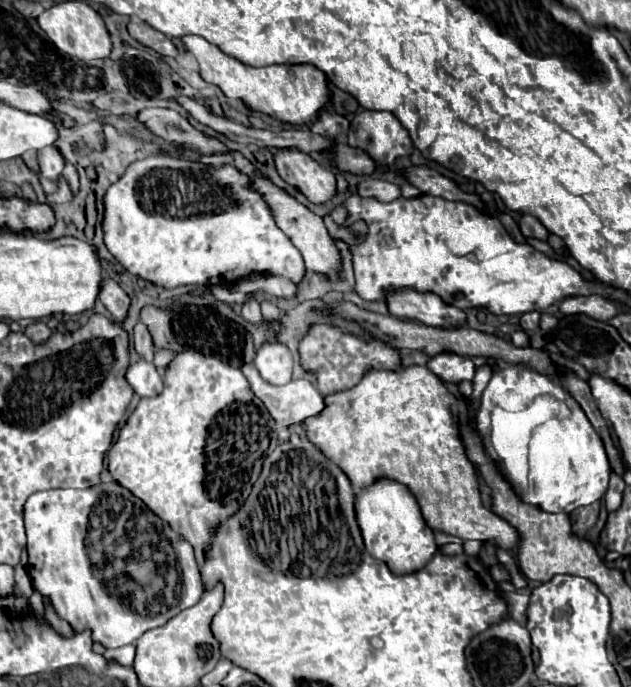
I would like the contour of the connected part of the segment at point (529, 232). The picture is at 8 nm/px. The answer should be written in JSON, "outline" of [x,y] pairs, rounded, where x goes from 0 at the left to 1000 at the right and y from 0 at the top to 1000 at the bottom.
{"outline":[[[830,311],[824,320],[824,335],[834,346],[849,346],[849,349],[868,349],[872,338],[859,329],[859,323],[853,323],[853,317]]]}

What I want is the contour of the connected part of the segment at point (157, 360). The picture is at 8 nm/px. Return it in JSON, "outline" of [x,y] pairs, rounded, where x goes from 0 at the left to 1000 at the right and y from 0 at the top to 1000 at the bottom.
{"outline":[[[247,509],[247,518],[244,518],[244,533],[254,539],[254,541],[260,541],[266,533],[269,533],[269,527],[276,524],[276,512],[273,509]]]}

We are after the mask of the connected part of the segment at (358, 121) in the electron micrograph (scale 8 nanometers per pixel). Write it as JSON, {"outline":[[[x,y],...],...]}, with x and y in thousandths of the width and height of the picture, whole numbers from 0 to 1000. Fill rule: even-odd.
{"outline":[[[574,160],[571,166],[561,169],[555,180],[555,195],[552,195],[552,210],[558,215],[577,218],[599,242],[615,245],[624,242],[624,233],[634,227],[650,227],[656,221],[656,210],[650,204],[647,189],[624,172],[618,163],[590,163],[590,160]]]}

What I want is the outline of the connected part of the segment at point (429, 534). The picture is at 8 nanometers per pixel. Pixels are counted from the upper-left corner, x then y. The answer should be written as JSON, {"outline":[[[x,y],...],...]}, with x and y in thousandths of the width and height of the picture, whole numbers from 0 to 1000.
{"outline":[[[602,696],[564,719],[561,739],[580,801],[612,818],[624,836],[650,836],[672,827],[694,801],[688,774],[675,766],[659,725],[640,705]]]}

